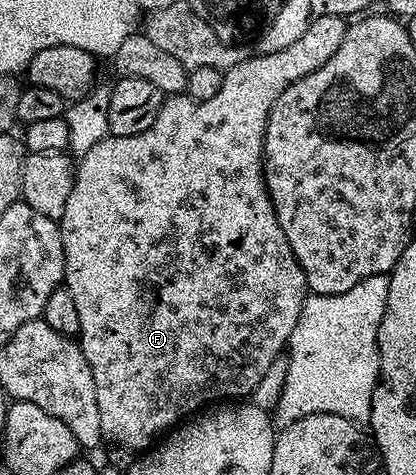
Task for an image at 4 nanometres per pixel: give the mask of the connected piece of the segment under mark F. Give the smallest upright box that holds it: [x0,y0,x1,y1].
[58,17,348,451]

